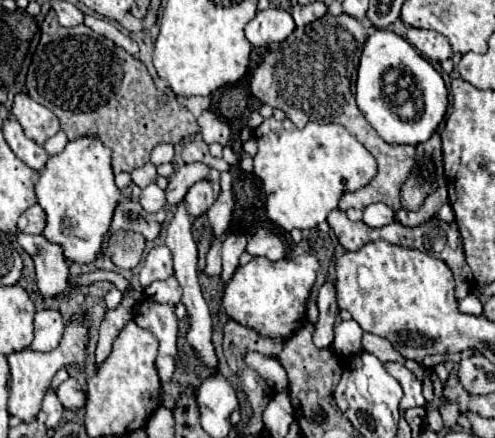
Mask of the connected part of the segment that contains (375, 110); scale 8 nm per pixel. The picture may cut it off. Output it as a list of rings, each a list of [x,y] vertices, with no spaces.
[[[371,31],[363,47],[357,73],[357,105],[371,127],[387,143],[419,145],[439,127],[447,111],[447,87],[443,77],[403,37],[387,31]]]

